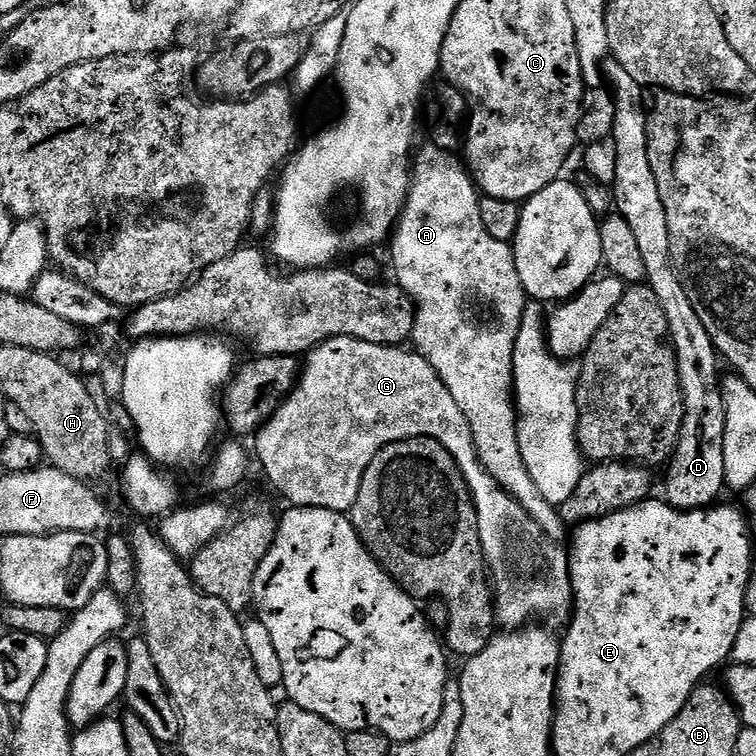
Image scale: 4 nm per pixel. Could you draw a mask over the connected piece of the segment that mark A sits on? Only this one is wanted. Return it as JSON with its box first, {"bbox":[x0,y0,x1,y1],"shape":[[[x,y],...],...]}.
{"bbox":[390,146,566,540],"shape":[[[435,146],[422,148],[415,153],[408,201],[404,203],[404,212],[390,240],[392,264],[396,267],[395,283],[416,304],[411,343],[415,351],[426,358],[426,362],[430,362],[438,378],[442,378],[454,402],[458,402],[458,410],[466,414],[478,458],[485,470],[519,502],[522,510],[526,510],[534,522],[538,522],[538,526],[542,526],[551,540],[560,540],[563,532],[566,532],[566,525],[562,522],[557,505],[546,502],[546,498],[538,494],[538,486],[534,486],[534,478],[530,478],[530,470],[526,470],[522,462],[522,450],[518,450],[512,367],[514,344],[518,342],[518,332],[524,318],[526,293],[515,269],[513,245],[490,238],[486,226],[482,226],[481,193],[476,181],[462,170],[461,157],[459,160],[455,151]]]}

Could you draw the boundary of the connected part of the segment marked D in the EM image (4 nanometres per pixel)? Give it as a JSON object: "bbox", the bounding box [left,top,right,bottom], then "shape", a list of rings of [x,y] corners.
{"bbox":[604,58,726,510],"shape":[[[611,58],[604,62],[604,79],[613,99],[616,101],[614,126],[611,140],[618,146],[618,174],[614,185],[614,208],[626,222],[638,241],[638,252],[647,268],[646,284],[660,299],[666,314],[668,335],[672,349],[676,351],[676,365],[680,379],[680,393],[684,395],[684,421],[680,441],[667,465],[667,503],[681,510],[706,508],[717,503],[724,483],[724,435],[726,434],[726,406],[722,391],[721,357],[718,355],[694,302],[686,294],[670,254],[670,230],[666,226],[666,210],[658,194],[658,182],[654,182],[654,170],[650,170],[648,149],[648,114],[645,89],[618,61]]]}

